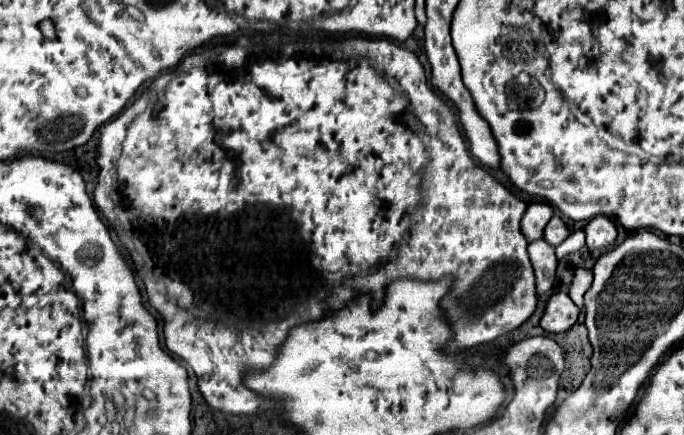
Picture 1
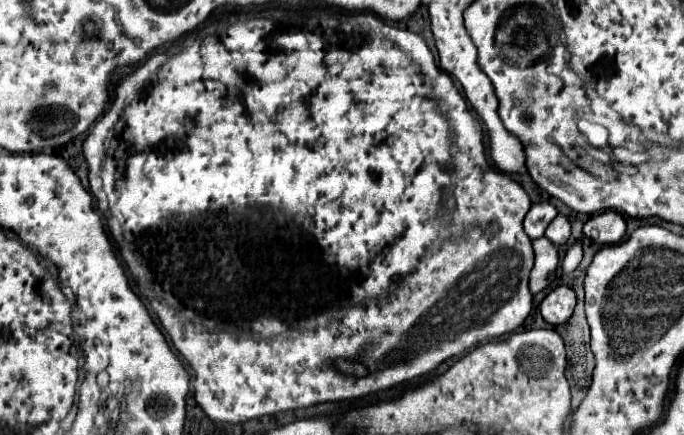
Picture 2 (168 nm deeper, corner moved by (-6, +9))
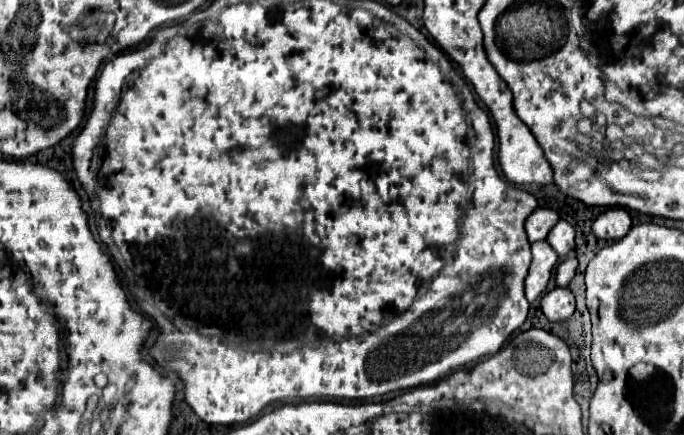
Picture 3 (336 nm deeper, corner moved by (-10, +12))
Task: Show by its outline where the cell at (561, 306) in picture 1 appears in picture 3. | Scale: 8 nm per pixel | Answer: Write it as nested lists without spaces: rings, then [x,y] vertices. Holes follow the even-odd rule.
[[[554,288],[542,298],[542,312],[548,320],[568,320],[574,312],[574,294],[568,288]]]

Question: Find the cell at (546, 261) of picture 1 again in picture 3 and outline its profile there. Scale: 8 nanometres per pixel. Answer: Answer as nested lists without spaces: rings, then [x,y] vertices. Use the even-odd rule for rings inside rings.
[[[548,242],[532,244],[532,264],[526,276],[526,298],[530,302],[534,302],[540,294],[544,294],[556,262],[558,262],[558,256]]]

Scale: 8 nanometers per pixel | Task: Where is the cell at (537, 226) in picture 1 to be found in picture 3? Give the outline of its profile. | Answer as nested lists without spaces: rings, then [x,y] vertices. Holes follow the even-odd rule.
[[[536,208],[526,220],[526,234],[530,242],[546,240],[550,228],[560,220],[560,216],[550,208]]]

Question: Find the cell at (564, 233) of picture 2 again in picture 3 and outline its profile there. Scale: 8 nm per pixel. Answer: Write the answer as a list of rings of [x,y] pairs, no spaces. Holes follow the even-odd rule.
[[[560,220],[548,234],[546,242],[554,248],[554,252],[560,256],[560,258],[566,258],[572,250],[574,250],[574,228],[566,222],[566,220]]]

